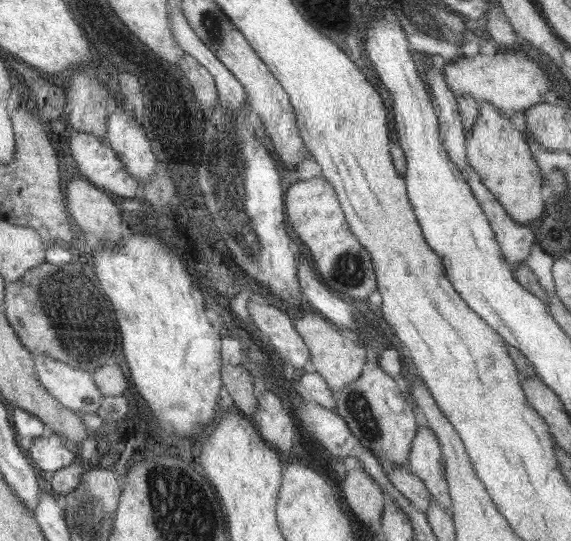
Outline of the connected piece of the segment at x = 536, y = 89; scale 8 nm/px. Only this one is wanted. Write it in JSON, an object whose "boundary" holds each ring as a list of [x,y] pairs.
{"boundary":[[[524,51],[516,53],[502,53],[502,55],[474,55],[474,57],[462,57],[454,63],[446,63],[442,69],[442,75],[446,79],[446,87],[452,91],[452,95],[470,95],[478,101],[490,103],[500,111],[500,115],[512,117],[516,111],[532,109],[532,105],[544,103],[544,95],[550,89],[550,79],[546,79],[546,73],[538,67],[538,63],[532,63]]]}

